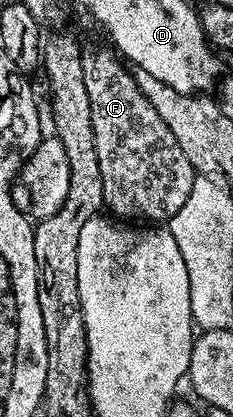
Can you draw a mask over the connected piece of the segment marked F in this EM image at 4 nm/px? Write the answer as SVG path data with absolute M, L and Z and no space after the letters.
M87 49L82 55L82 63L84 85L88 87L88 100L92 104L92 132L96 140L96 156L100 159L105 209L122 220L147 218L150 224L165 223L176 216L180 208L184 208L184 200L188 200L188 192L192 192L196 177L192 164L188 164L188 156L184 156L184 148L176 144L168 124L164 124L164 120L156 114L156 108L152 108L140 92L137 77L126 71L127 63L113 49Z

